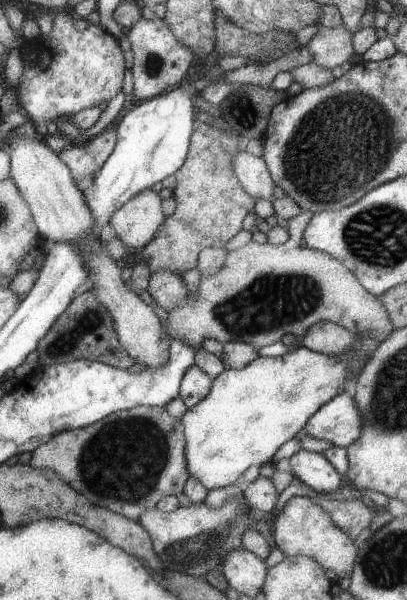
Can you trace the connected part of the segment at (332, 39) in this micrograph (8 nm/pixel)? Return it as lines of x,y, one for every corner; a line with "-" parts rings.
344,24
336,28
319,25
318,32
307,43
308,51
313,56
312,62
335,72
355,53
353,36

